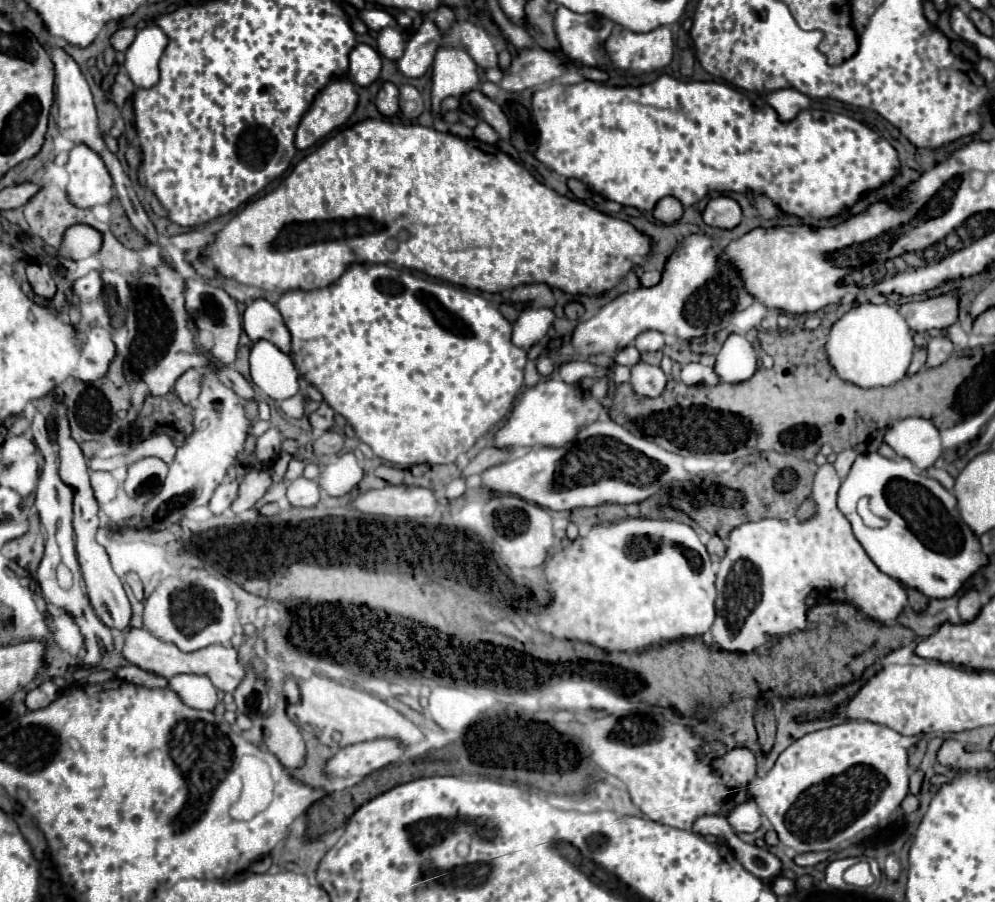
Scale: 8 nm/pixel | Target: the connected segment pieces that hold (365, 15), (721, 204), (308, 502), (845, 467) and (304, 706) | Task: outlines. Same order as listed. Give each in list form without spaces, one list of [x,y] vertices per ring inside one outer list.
[[[383,8],[363,10],[363,12],[359,12],[359,16],[361,16],[361,20],[363,20],[371,30],[375,30],[375,32],[379,32],[381,28],[387,28],[387,26],[391,26],[391,28],[399,28],[397,20],[395,20],[389,12],[385,12]]]
[[[717,196],[717,198],[709,200],[709,204],[703,212],[703,220],[707,226],[731,230],[741,222],[741,208],[733,198]]]
[[[299,476],[287,486],[287,498],[293,506],[315,506],[319,502],[319,486],[317,482]]]
[[[841,450],[839,454],[837,454],[837,458],[835,458],[835,462],[833,462],[833,466],[835,466],[835,470],[837,470],[837,474],[839,474],[839,478],[843,480],[847,474],[849,474],[849,470],[851,470],[851,464],[855,462],[855,458],[857,458],[857,452],[855,450]]]
[[[313,676],[307,682],[301,680],[299,688],[301,688],[301,702],[289,704],[287,714],[291,722],[295,722],[301,730],[315,734],[329,748],[339,750],[339,748],[365,742],[365,740],[375,740],[375,738],[393,738],[403,748],[409,748],[425,740],[425,734],[411,720],[407,720],[403,714],[387,706],[383,700],[363,690],[349,688],[321,676]]]

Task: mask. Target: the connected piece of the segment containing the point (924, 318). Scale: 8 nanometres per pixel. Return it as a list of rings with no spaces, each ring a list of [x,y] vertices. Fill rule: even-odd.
[[[953,290],[949,294],[941,294],[921,302],[903,304],[901,314],[907,318],[913,332],[947,328],[959,318],[959,294],[957,290]]]

